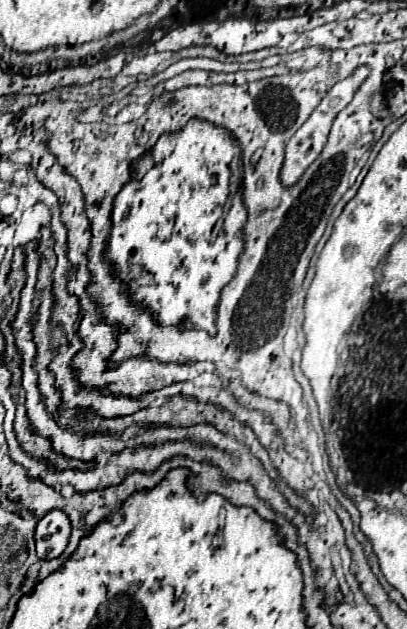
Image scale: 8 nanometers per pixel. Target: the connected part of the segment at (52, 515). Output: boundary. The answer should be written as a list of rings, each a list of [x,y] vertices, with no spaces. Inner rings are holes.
[[[51,509],[37,521],[35,529],[35,543],[37,543],[37,555],[39,559],[53,559],[63,553],[63,549],[69,543],[71,533],[71,521],[65,517],[61,509]]]

